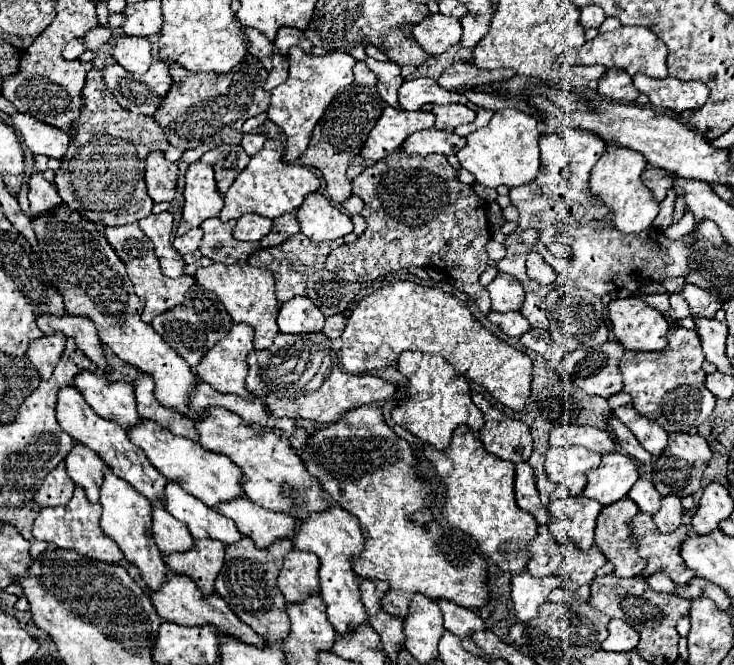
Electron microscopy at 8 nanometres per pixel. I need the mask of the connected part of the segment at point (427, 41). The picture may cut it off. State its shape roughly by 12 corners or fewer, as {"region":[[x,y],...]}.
{"region":[[429,14],[413,38],[429,56],[461,40],[459,18]]}

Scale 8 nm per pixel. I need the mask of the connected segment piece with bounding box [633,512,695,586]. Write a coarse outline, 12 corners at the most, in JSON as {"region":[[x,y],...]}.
{"region":[[639,512],[633,532],[647,562],[641,574],[665,572],[681,586],[695,576],[681,558],[687,526],[661,534]]}

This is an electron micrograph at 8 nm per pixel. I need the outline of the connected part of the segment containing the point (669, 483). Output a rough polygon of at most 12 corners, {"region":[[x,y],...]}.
{"region":[[669,434],[653,468],[661,496],[691,496],[711,450],[699,434]]}

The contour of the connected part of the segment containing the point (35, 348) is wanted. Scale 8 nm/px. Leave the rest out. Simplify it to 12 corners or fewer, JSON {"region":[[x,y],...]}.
{"region":[[63,334],[41,336],[27,356],[43,380],[63,354]]}

